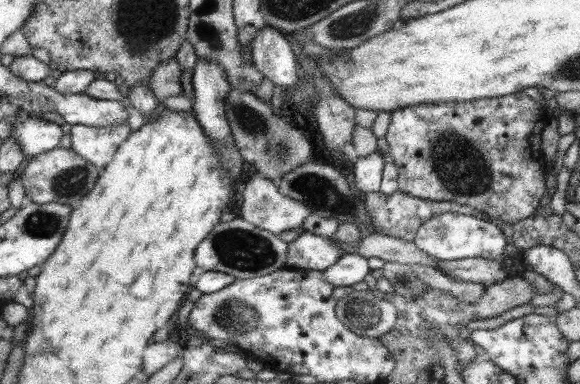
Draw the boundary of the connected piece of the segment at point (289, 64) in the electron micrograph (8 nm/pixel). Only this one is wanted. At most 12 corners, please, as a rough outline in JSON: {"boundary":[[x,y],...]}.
{"boundary":[[265,25],[253,66],[276,88],[301,78],[290,36]]}

